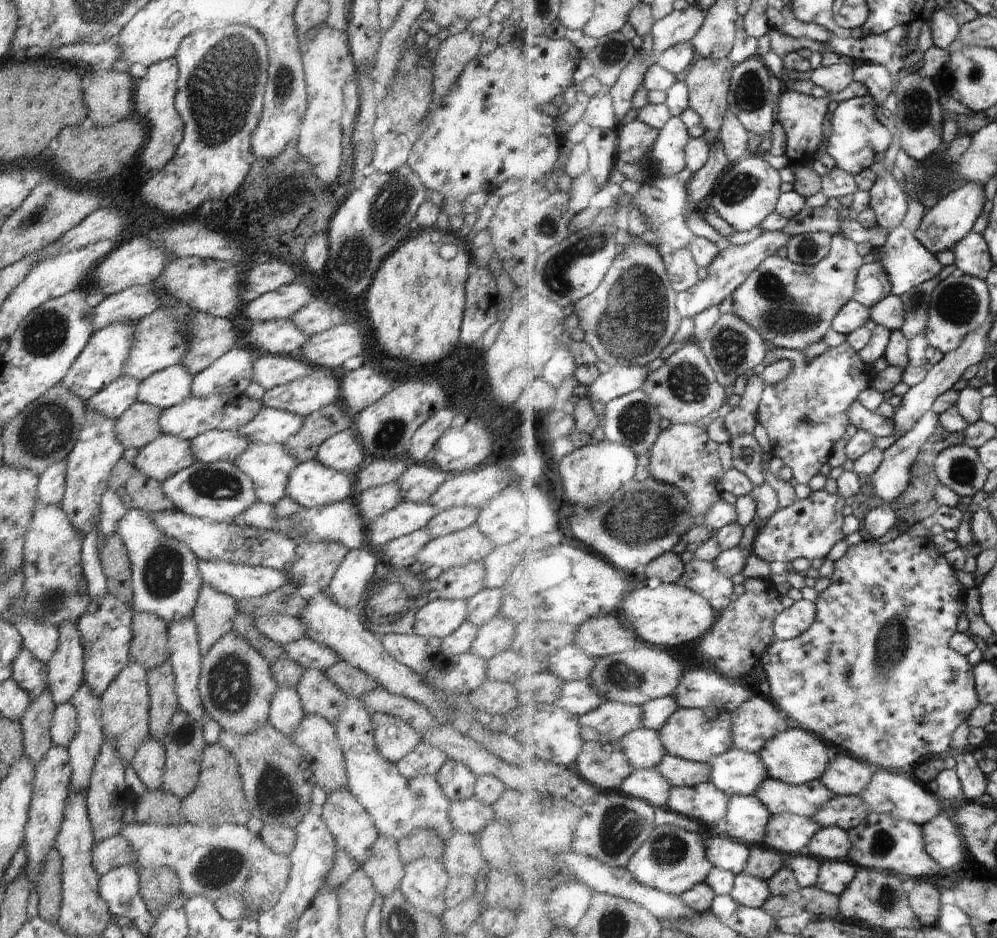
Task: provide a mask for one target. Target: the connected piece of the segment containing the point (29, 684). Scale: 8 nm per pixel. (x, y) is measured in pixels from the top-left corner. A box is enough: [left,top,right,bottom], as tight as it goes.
[12,649,48,701]

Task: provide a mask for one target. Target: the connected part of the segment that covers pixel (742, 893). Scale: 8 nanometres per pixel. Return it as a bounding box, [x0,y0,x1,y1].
[731,875,773,908]

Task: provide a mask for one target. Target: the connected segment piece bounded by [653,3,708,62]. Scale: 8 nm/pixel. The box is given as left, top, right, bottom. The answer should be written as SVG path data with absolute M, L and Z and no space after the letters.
M693 4L685 11L675 10L666 18L656 21L653 30L654 48L657 60L680 43L693 42L697 32L704 26L708 11L699 8L698 4Z

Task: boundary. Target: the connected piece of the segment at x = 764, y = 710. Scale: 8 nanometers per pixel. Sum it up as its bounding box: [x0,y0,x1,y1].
[732,694,795,755]

